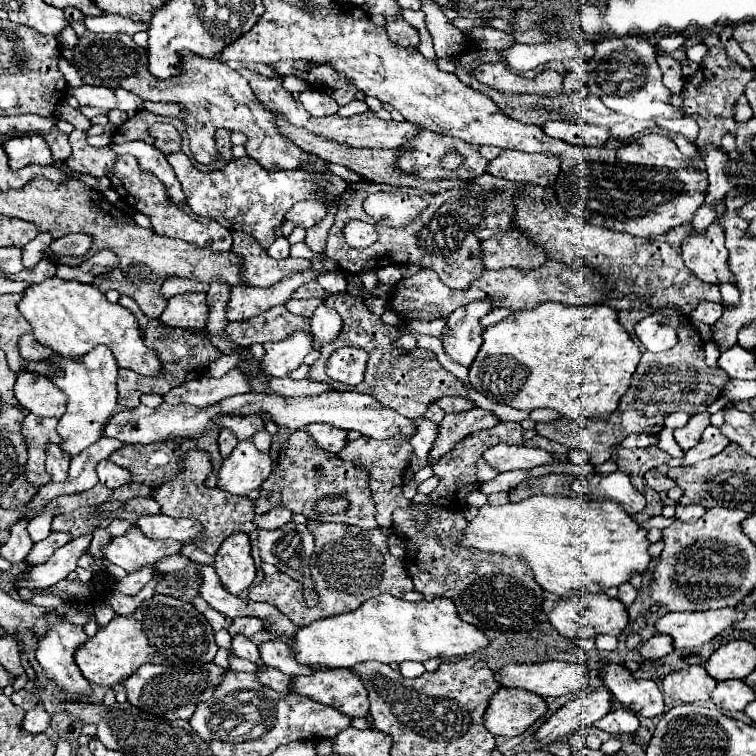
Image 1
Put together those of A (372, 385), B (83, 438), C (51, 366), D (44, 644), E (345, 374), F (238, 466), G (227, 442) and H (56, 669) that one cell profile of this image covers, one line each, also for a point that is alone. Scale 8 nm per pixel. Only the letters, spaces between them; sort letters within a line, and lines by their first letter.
A
B C
D H
E
F
G

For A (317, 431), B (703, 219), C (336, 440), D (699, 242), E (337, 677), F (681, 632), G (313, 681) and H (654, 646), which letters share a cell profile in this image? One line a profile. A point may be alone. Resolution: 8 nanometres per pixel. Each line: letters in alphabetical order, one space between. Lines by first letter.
A C
B
D
E G
F
H

